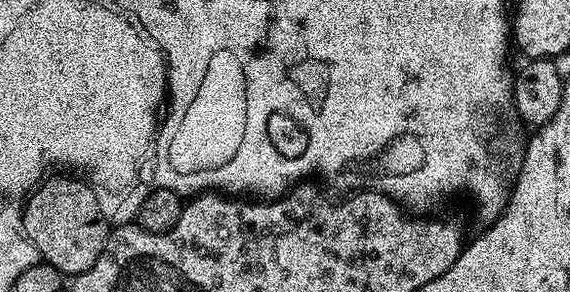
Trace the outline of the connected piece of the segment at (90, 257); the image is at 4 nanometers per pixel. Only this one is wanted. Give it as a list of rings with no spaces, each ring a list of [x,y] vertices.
[[[51,181],[43,191],[30,200],[31,206],[23,213],[27,217],[27,227],[22,231],[34,244],[37,255],[49,262],[65,276],[75,276],[86,272],[102,256],[104,242],[108,239],[110,226],[100,219],[102,204],[92,199],[86,184],[77,182]]]

